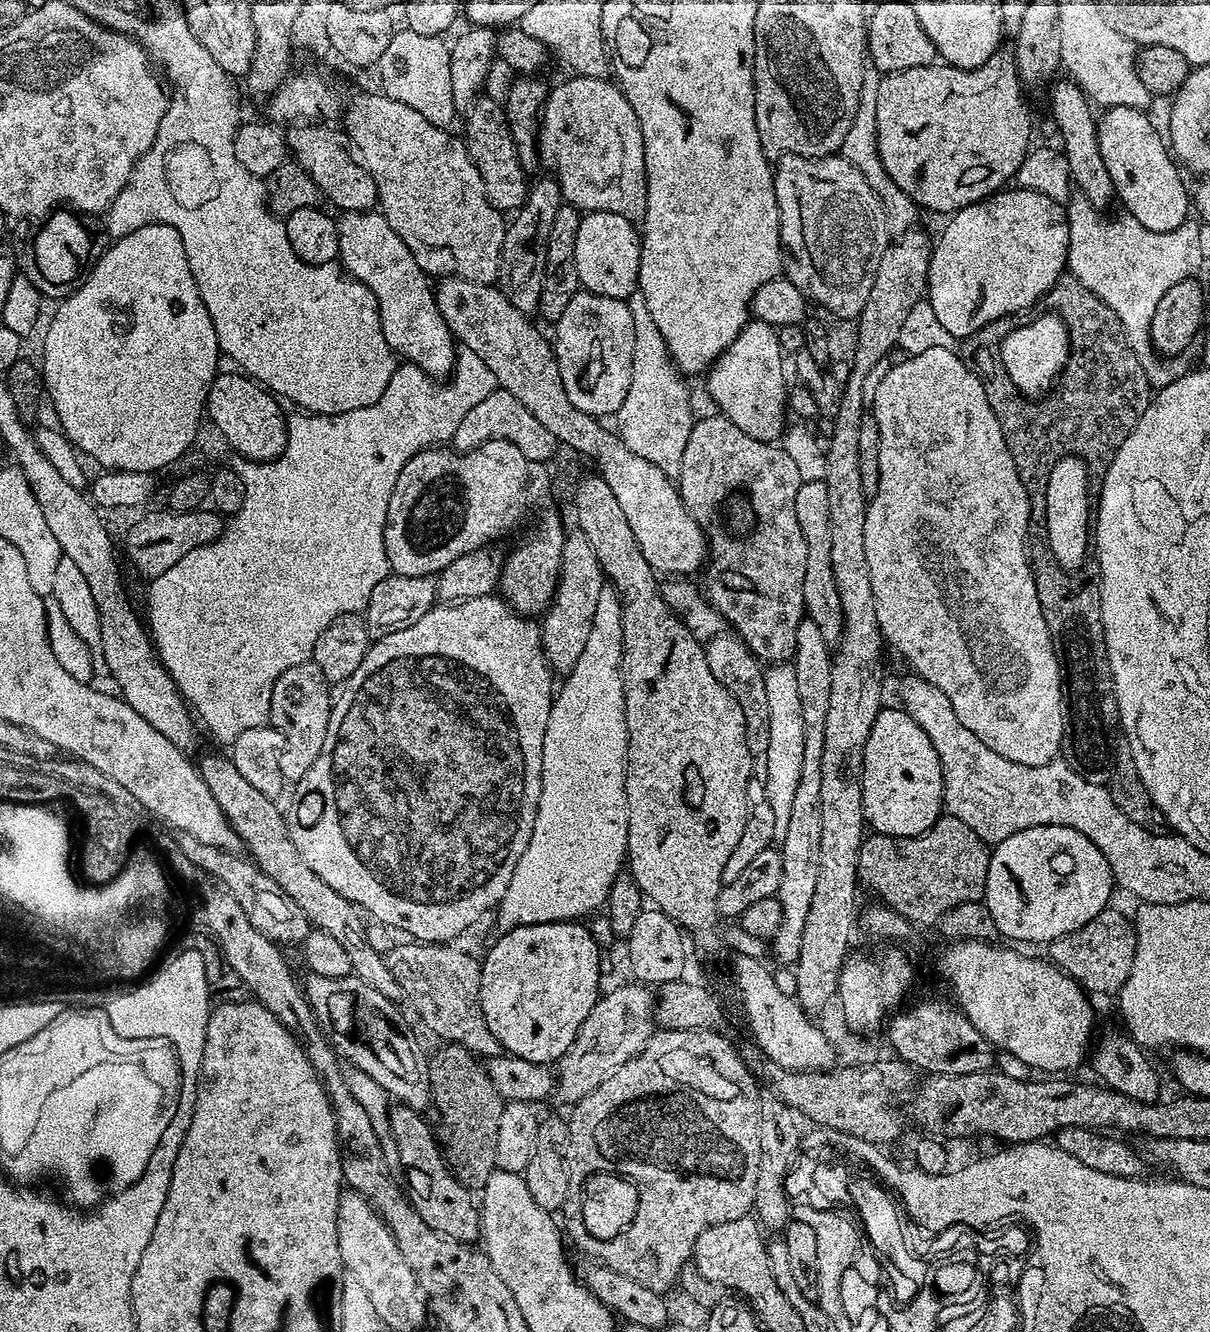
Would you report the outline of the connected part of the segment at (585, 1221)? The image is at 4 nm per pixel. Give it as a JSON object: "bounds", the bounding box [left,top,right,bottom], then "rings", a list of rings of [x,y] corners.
{"bounds":[562,1028,762,1294],"rings":[[[669,1028],[657,1031],[648,1039],[648,1045],[626,1066],[618,1066],[598,1090],[590,1090],[586,1098],[575,1101],[572,1113],[567,1113],[568,1145],[566,1146],[566,1166],[568,1167],[568,1193],[562,1209],[562,1224],[566,1236],[572,1240],[593,1261],[606,1265],[626,1278],[634,1278],[642,1286],[661,1294],[667,1288],[675,1289],[680,1279],[682,1266],[693,1259],[696,1243],[709,1224],[721,1224],[727,1220],[737,1220],[753,1211],[754,1185],[758,1183],[758,1162],[762,1162],[762,1145],[758,1139],[758,1110],[760,1109],[761,1085],[752,1071],[745,1066],[737,1045],[732,1045],[716,1030],[702,1028]]]}

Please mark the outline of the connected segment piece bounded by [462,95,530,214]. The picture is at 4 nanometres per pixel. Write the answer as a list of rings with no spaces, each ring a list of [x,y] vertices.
[[[481,95],[472,101],[472,106],[467,109],[465,116],[468,117],[464,120],[462,139],[464,145],[468,147],[468,153],[478,170],[478,174],[482,178],[486,198],[495,208],[500,209],[501,213],[511,213],[520,208],[526,200],[530,180],[520,165],[514,140],[508,129],[508,119],[504,117],[504,109],[488,96]]]

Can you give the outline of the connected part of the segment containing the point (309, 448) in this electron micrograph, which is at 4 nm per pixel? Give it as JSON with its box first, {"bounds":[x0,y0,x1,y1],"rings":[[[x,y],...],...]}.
{"bounds":[147,347,497,742],"rings":[[[461,347],[456,353],[455,369],[447,382],[437,382],[418,366],[404,362],[394,370],[390,386],[382,390],[382,398],[378,398],[378,402],[370,406],[362,406],[358,410],[346,410],[333,416],[296,410],[293,411],[293,416],[287,417],[288,444],[284,452],[272,460],[272,468],[244,468],[244,472],[252,472],[252,488],[246,488],[248,504],[242,502],[242,506],[225,523],[224,531],[216,540],[193,548],[190,554],[186,554],[186,558],[178,558],[178,562],[174,562],[174,566],[170,566],[166,574],[155,577],[149,583],[152,585],[148,588],[147,611],[154,611],[154,614],[162,610],[168,610],[168,614],[202,614],[200,618],[204,622],[210,622],[210,636],[214,636],[212,648],[179,648],[177,644],[169,644],[159,653],[161,664],[172,675],[178,690],[184,695],[185,701],[203,727],[205,724],[218,739],[231,742],[234,738],[238,738],[238,734],[242,734],[242,730],[262,728],[269,723],[270,698],[274,682],[286,670],[290,670],[290,666],[311,661],[314,642],[318,642],[318,634],[322,634],[322,630],[326,630],[326,626],[330,626],[334,618],[338,618],[344,612],[363,613],[371,590],[390,574],[384,545],[384,523],[388,499],[394,490],[394,482],[398,482],[398,474],[402,474],[402,466],[406,466],[406,462],[410,462],[410,458],[414,458],[414,454],[418,454],[423,448],[440,446],[451,441],[454,430],[458,430],[458,422],[462,422],[470,406],[478,406],[478,402],[482,402],[482,398],[486,398],[486,394],[493,392],[497,386],[494,374],[490,374],[490,366],[486,366],[486,362],[478,358],[478,354]]]}

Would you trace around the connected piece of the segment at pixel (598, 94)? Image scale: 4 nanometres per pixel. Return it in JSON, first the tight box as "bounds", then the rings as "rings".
{"bounds":[538,75,648,218],"rings":[[[573,75],[572,80],[564,80],[557,88],[553,87],[547,98],[544,99],[544,111],[540,125],[540,138],[538,141],[538,156],[549,168],[547,170],[555,177],[558,186],[561,188],[563,199],[571,207],[579,208],[581,213],[585,212],[609,212],[610,214],[622,214],[629,218],[643,217],[644,211],[648,209],[646,198],[646,158],[644,157],[644,143],[642,142],[642,130],[638,126],[638,118],[630,106],[630,102],[620,91],[619,87],[611,79],[599,80],[598,78],[586,78],[585,76]]]}

